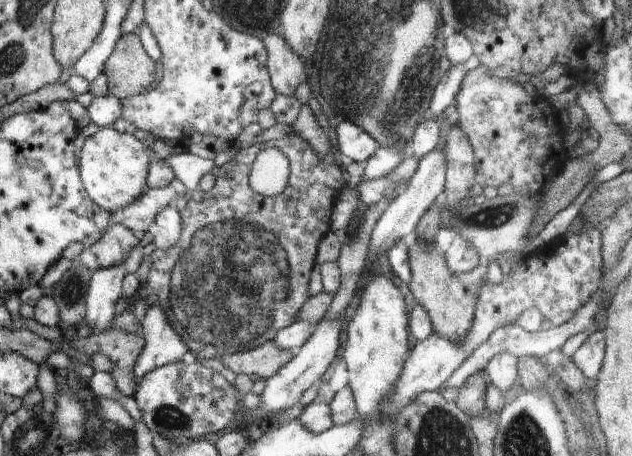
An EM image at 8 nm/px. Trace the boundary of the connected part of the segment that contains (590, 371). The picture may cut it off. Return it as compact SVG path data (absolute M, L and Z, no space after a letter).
M601 330L593 331L584 344L572 356L581 372L590 380L595 380L601 370L605 356L605 335Z

